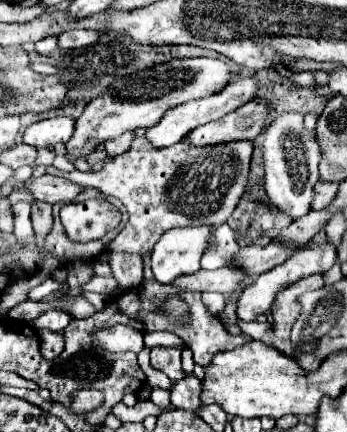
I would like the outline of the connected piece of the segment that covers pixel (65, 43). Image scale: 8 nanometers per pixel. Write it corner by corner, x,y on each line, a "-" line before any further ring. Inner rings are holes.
70,30
70,32
64,32
58,36
58,42
60,42
60,48
66,48
66,50
74,50
74,48
84,48
84,46
90,46
98,40
100,32
96,30

